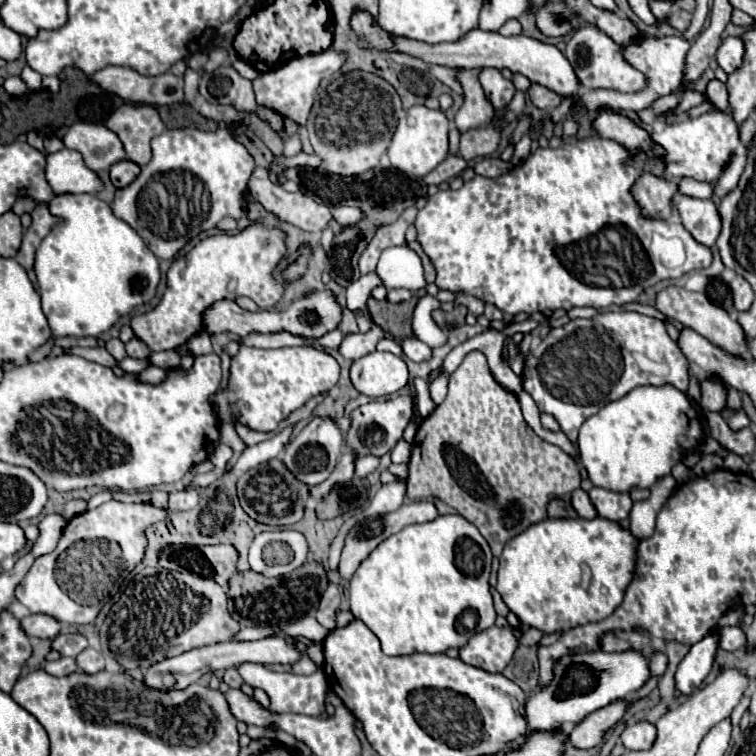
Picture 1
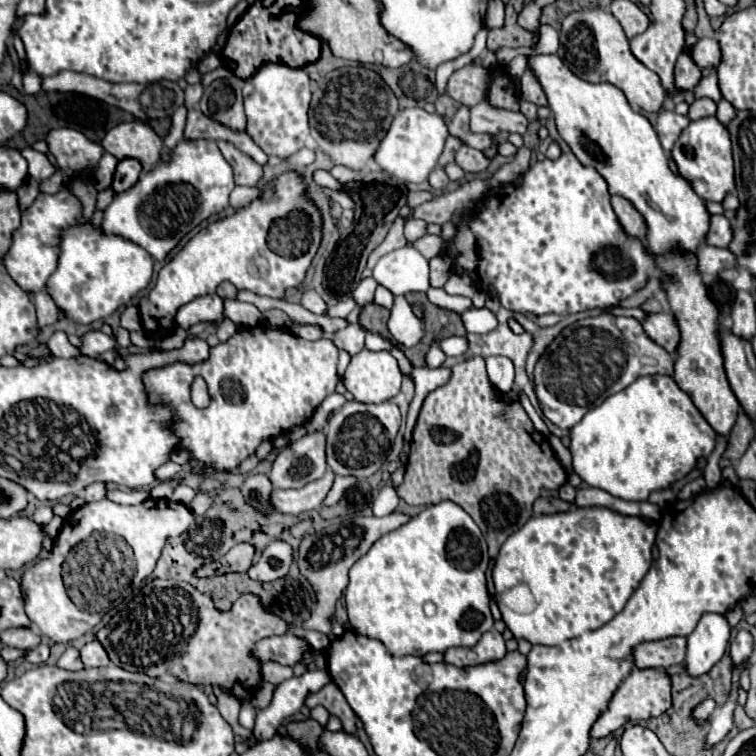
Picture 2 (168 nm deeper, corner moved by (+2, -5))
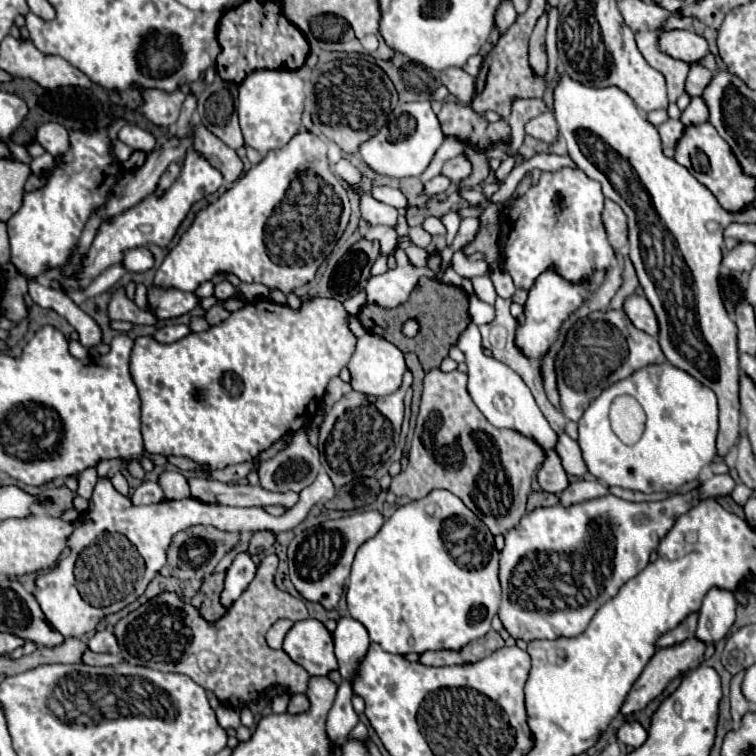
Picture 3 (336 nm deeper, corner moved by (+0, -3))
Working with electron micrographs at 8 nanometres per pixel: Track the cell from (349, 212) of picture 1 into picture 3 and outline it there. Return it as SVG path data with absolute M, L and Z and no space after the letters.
M361 219L359 221L359 232L367 240L378 240L380 250L383 255L391 255L397 247L397 232L395 227L372 226L370 223Z

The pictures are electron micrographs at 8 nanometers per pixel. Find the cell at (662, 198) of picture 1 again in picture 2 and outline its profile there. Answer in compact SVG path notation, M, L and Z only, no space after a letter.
M613 195L613 197L611 197L611 205L613 205L613 211L615 211L615 215L619 217L619 223L623 225L623 229L625 229L629 235L645 241L645 239L647 239L645 219L643 219L643 215L633 207L633 203L629 203L629 201L627 201L625 197L621 197L621 195Z

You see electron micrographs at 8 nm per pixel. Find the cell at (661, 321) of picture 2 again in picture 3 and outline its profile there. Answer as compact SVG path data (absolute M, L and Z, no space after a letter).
M629 295L629 297L625 299L625 303L623 303L623 309L625 309L629 321L631 321L637 329L641 329L641 331L645 331L645 333L657 337L657 333L659 333L657 317L655 317L655 313L653 313L649 301L647 301L643 295Z

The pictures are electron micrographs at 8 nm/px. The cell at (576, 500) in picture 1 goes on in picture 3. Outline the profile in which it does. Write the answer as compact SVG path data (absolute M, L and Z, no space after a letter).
M555 449L545 451L545 461L543 461L541 469L537 471L537 481L539 481L541 489L547 493L559 495L563 489L567 489L569 481L567 481L567 475L563 471L561 459L555 453Z

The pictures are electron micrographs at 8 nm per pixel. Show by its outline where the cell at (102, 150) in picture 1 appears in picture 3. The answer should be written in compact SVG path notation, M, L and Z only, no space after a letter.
M43 123L37 127L37 143L53 157L59 157L69 149L67 129L59 123Z

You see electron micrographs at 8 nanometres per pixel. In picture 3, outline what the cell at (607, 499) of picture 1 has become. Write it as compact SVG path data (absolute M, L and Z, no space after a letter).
M577 479L573 483L569 483L569 487L559 493L559 503L561 505L573 505L573 503L583 503L595 497L603 497L607 495L607 487L601 485L599 481L585 481L585 479Z

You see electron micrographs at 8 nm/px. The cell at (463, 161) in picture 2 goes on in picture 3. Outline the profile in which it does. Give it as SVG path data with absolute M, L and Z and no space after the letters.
M465 155L449 159L443 165L443 169L441 169L441 175L445 175L447 179L451 179L451 183L463 181L465 177L469 177L469 173L471 173L471 163L469 163L469 159Z

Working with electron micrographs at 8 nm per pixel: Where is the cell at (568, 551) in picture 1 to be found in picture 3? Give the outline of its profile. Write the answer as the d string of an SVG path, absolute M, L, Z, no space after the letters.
M713 475L687 493L663 501L633 503L615 495L597 497L577 505L539 507L507 531L501 551L503 601L499 619L511 637L557 639L585 631L595 611L617 595L621 585L643 571L651 551L671 529L679 515L701 499L717 499L735 489L731 475Z

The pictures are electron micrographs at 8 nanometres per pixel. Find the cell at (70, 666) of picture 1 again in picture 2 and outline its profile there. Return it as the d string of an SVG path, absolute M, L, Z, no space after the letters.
M67 647L65 653L61 655L61 659L57 661L57 667L67 669L67 671L79 671L79 669L83 669L83 663L79 659L79 651L73 649L73 647Z

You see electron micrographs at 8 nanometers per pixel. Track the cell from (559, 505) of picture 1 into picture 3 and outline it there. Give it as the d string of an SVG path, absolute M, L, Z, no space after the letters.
M533 491L533 493L529 493L529 499L527 499L527 511L533 511L537 507L551 507L557 503L559 503L557 495L545 493L545 491Z

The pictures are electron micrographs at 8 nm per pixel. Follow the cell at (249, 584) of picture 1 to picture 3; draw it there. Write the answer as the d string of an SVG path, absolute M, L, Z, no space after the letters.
M223 571L209 575L203 581L203 587L199 589L199 593L191 599L191 605L195 605L195 609L199 609L199 615L209 623L215 623L225 613L225 607L219 603L219 593L223 589L223 579L225 579Z

